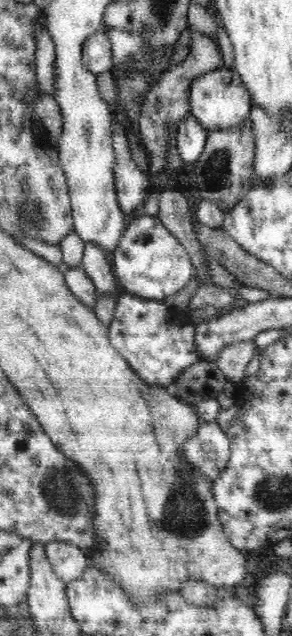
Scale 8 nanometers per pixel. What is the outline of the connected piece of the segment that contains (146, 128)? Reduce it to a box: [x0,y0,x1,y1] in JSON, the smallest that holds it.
[139,36,223,172]

